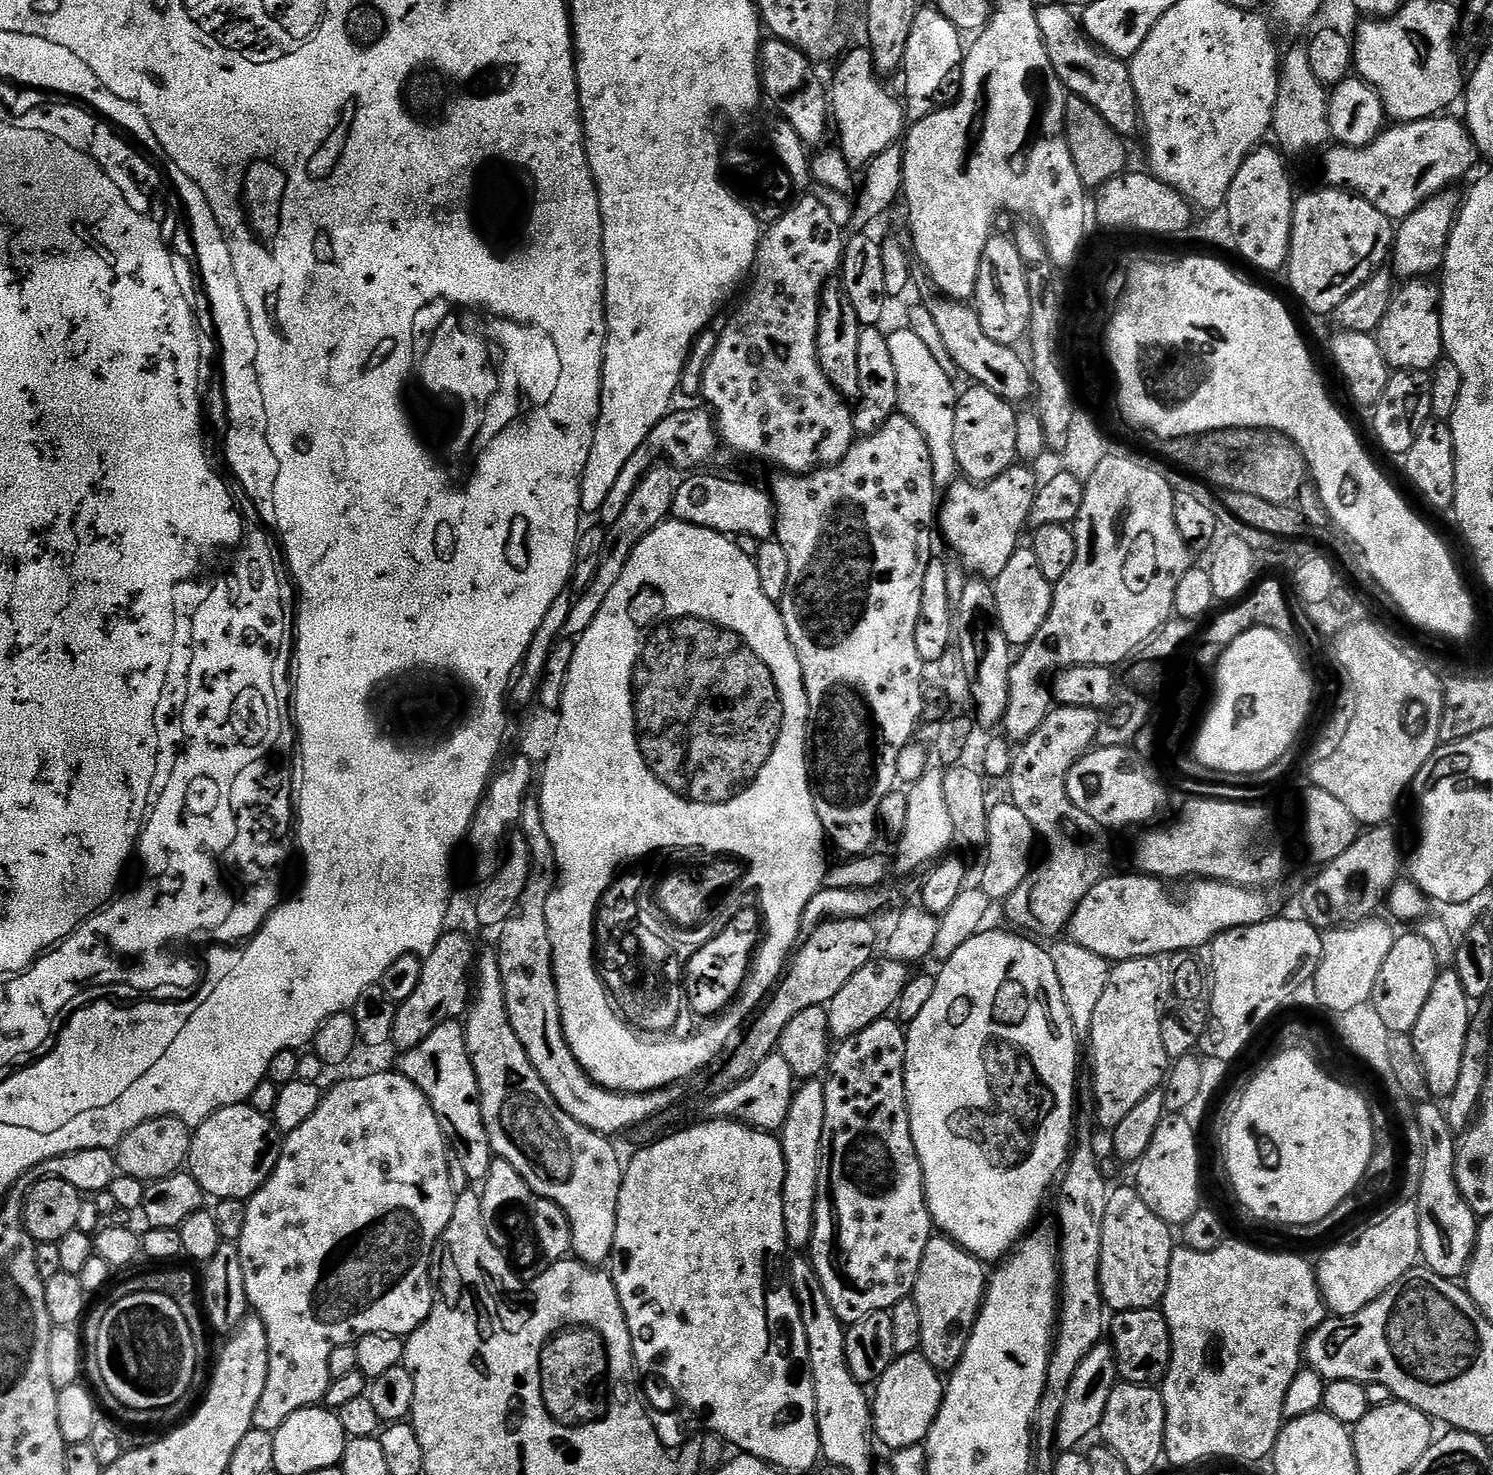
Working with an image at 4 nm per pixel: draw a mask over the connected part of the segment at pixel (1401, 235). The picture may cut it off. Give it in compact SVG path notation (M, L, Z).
M1452 190L1439 192L1434 198L1422 202L1422 206L1414 210L1414 214L1399 221L1390 253L1390 268L1397 277L1428 278L1433 275L1431 272L1439 273L1443 269L1444 251L1462 203L1461 197L1459 195L1456 197L1454 193L1455 191Z

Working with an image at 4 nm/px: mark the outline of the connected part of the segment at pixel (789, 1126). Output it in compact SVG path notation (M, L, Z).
M823 1079L803 1081L792 1094L790 1114L778 1133L786 1162L786 1178L782 1182L782 1222L786 1226L789 1249L807 1249L814 1230L814 1206L818 1198L818 1166L822 1154L822 1126L826 1126L826 1094Z

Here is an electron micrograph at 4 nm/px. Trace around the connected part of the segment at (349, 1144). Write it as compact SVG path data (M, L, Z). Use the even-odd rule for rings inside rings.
M399 1070L392 1072L372 1072L369 1076L356 1076L353 1080L344 1080L341 1084L336 1084L332 1089L325 1091L320 1098L318 1110L314 1110L314 1114L310 1114L310 1118L306 1118L306 1122L302 1122L302 1126L298 1126L298 1130L287 1133L283 1137L280 1145L280 1157L274 1166L274 1170L270 1174L270 1178L260 1189L247 1200L248 1209L246 1210L246 1226L242 1226L242 1234L238 1241L240 1245L240 1257L242 1258L242 1278L246 1281L246 1298L248 1299L251 1311L260 1317L262 1326L266 1328L266 1338L268 1339L268 1373L266 1374L266 1390L262 1390L262 1398L258 1398L258 1406L254 1406L254 1418L252 1419L252 1427L258 1430L266 1430L273 1433L278 1430L278 1426L282 1426L282 1422L286 1422L286 1418L290 1418L290 1414L294 1414L303 1408L310 1408L319 1405L324 1399L326 1390L333 1382L330 1374L330 1354L334 1354L334 1350L338 1346L346 1346L347 1344L355 1345L356 1342L363 1338L368 1333L383 1333L385 1336L396 1336L406 1338L418 1326L422 1326L422 1322L426 1322L426 1318L432 1309L434 1299L434 1281L432 1278L432 1258L436 1250L436 1244L440 1241L440 1236L446 1230L446 1226L450 1226L450 1218L454 1214L454 1202L456 1195L450 1190L450 1170L448 1169L448 1153L450 1149L447 1140L444 1138L442 1126L438 1126L438 1118L434 1114L434 1110L430 1106L430 1102L426 1098L426 1094L422 1094L422 1090L414 1082L410 1082L410 1078L406 1078Z

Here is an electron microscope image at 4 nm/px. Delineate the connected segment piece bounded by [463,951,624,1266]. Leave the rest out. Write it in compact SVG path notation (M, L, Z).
M495 951L479 953L474 965L474 987L463 1026L470 1062L480 1087L482 1118L493 1153L499 1159L510 1162L510 1166L522 1174L533 1197L554 1202L564 1211L572 1231L571 1255L584 1264L603 1265L603 1260L605 1263L611 1257L614 1246L618 1194L620 1183L624 1180L622 1160L620 1164L620 1156L609 1137L599 1136L596 1132L586 1130L586 1126L574 1122L574 1118L570 1118L570 1114L566 1114L566 1110L554 1102L550 1090L546 1090L546 1082L538 1078L538 1070L534 1070L522 1042L518 1042L518 1034L514 1034L514 1026L510 1026L500 958Z

